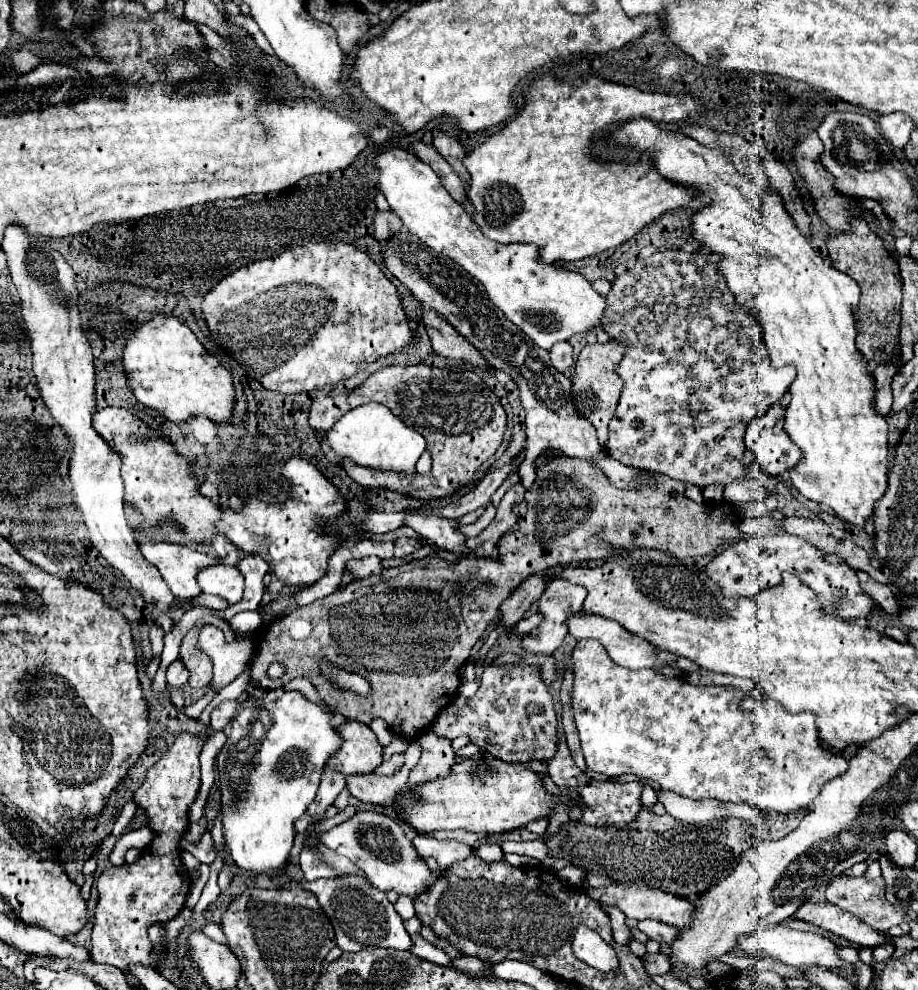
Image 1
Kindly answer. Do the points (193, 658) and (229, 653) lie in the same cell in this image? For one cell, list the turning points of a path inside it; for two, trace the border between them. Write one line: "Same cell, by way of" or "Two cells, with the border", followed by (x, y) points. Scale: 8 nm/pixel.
Two cells, with the border (201, 628), (198, 633), (198, 643), (200, 649), (211, 658), (214, 668), (214, 676), (209, 688)

